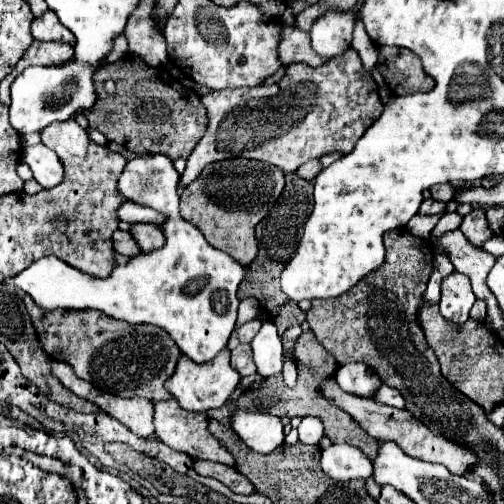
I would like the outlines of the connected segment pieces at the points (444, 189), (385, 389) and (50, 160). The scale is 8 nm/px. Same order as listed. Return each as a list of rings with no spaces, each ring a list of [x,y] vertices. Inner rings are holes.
[[[436,184],[436,186],[432,186],[430,188],[430,194],[432,194],[432,198],[434,200],[440,200],[440,202],[450,202],[452,200],[452,196],[454,196],[454,186],[452,184]]]
[[[382,386],[380,388],[380,394],[376,394],[376,398],[374,400],[378,400],[380,404],[388,404],[388,406],[396,406],[396,408],[404,408],[404,398],[402,398],[402,394],[400,394],[400,390],[396,390],[396,388],[390,388],[390,386]]]
[[[36,144],[36,146],[30,146],[24,150],[24,162],[30,166],[36,182],[42,186],[42,188],[52,188],[56,186],[62,176],[64,176],[64,170],[62,170],[62,162],[56,158],[56,154],[46,148],[44,144]]]

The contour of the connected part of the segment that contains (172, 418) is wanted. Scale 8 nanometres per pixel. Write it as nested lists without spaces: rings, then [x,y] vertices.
[[[174,398],[166,400],[166,402],[156,402],[154,410],[156,410],[156,414],[154,414],[154,426],[156,426],[154,436],[160,442],[168,444],[172,450],[188,454],[194,460],[212,460],[212,462],[222,462],[222,464],[234,466],[232,454],[226,448],[222,448],[220,442],[208,432],[208,418],[206,418],[206,414],[188,412],[188,410],[180,408],[180,404]]]

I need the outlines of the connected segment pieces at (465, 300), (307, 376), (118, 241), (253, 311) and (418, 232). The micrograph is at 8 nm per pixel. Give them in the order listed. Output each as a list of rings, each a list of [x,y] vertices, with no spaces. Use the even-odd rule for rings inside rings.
[[[454,271],[442,280],[440,314],[450,322],[464,324],[470,317],[470,309],[475,300],[466,275]]]
[[[306,330],[300,334],[298,338],[298,344],[296,344],[296,350],[294,350],[294,358],[296,362],[304,362],[304,368],[298,366],[298,380],[296,380],[296,386],[294,388],[288,388],[282,380],[282,374],[278,376],[270,376],[266,378],[258,388],[252,388],[252,390],[246,390],[240,398],[238,398],[238,406],[240,408],[246,408],[246,410],[258,410],[258,412],[270,412],[274,416],[288,416],[288,418],[294,418],[294,416],[316,416],[324,422],[324,428],[326,428],[326,436],[332,440],[332,442],[348,442],[348,444],[354,444],[354,446],[360,446],[364,450],[364,454],[368,454],[370,460],[374,460],[378,456],[378,446],[380,442],[374,440],[372,436],[368,436],[360,424],[348,414],[344,412],[342,408],[338,408],[332,400],[328,400],[322,392],[320,392],[320,384],[322,380],[328,380],[334,376],[336,372],[336,360],[324,350],[324,346],[320,346],[320,342],[316,340],[316,336],[312,334],[312,330]]]
[[[116,230],[116,234],[112,236],[112,240],[114,240],[114,250],[116,250],[118,254],[124,254],[124,256],[128,256],[128,258],[134,258],[134,256],[138,256],[138,254],[142,252],[140,246],[138,246],[138,242],[132,238],[130,232]]]
[[[244,298],[244,300],[240,302],[238,326],[244,324],[244,322],[248,322],[248,320],[254,320],[254,318],[258,316],[258,312],[260,312],[260,304],[258,304],[258,300],[254,300],[254,298]]]
[[[442,213],[436,214],[436,216],[420,216],[420,214],[416,214],[416,218],[412,218],[412,222],[408,222],[408,230],[418,238],[428,240],[432,228],[438,224],[440,218],[442,218]]]

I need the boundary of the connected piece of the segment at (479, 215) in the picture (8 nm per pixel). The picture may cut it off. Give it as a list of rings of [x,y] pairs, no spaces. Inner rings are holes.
[[[474,208],[468,216],[464,216],[460,230],[474,246],[482,246],[488,238],[492,238],[492,232],[488,230],[488,224],[486,224],[486,214],[482,208]]]

